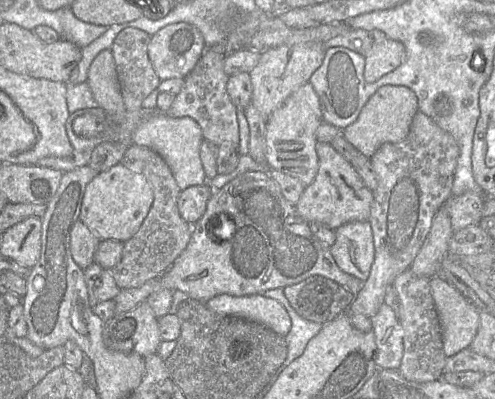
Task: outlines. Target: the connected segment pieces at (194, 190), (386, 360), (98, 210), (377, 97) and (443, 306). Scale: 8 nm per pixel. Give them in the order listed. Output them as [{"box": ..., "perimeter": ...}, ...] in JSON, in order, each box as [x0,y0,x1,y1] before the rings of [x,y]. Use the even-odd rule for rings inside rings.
[{"box":[177,183,214,223],"perimeter":[[[210,183],[190,186],[181,191],[177,207],[181,217],[188,223],[196,223],[205,213],[207,203],[214,193]]]},{"box":[370,303,404,369],"perimeter":[[[383,303],[370,318],[375,344],[375,364],[378,369],[398,369],[403,356],[404,331],[393,309]]]},{"box":[79,163,154,243],"perimeter":[[[118,163],[98,175],[87,185],[79,220],[101,240],[125,243],[141,227],[154,200],[154,193],[146,178]]]},{"box":[343,85,418,158],"perimeter":[[[384,85],[368,99],[356,121],[343,130],[343,135],[361,154],[370,158],[383,143],[406,138],[417,111],[418,100],[413,90],[402,85]]]},{"box":[430,277,479,357],"perimeter":[[[439,277],[430,278],[430,289],[442,329],[447,357],[468,348],[477,334],[479,310],[454,286]]]}]

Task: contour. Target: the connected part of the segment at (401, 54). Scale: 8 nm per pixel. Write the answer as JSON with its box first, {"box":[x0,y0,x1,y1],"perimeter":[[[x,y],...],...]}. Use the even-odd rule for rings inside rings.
{"box":[364,38,406,83],"perimeter":[[[386,38],[375,44],[364,56],[364,78],[373,83],[385,74],[395,70],[405,60],[406,51],[403,43]]]}

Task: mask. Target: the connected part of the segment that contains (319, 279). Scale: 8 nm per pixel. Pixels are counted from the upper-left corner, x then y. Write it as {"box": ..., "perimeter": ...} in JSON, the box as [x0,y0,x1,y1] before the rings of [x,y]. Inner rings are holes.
{"box":[283,275,354,324],"perimeter":[[[313,275],[283,288],[293,309],[304,319],[325,324],[347,311],[354,293],[326,277]]]}

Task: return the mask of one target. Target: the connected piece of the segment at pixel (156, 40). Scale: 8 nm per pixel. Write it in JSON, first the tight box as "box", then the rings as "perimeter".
{"box":[148,22,206,80],"perimeter":[[[178,22],[151,36],[148,56],[160,80],[185,79],[206,49],[204,37],[194,25]]]}

